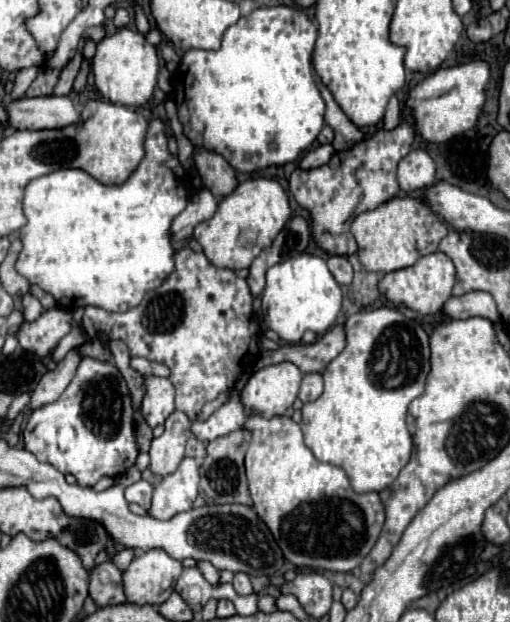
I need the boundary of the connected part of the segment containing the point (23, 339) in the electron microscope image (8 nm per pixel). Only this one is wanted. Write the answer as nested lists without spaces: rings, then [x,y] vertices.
[[[50,309],[48,313],[40,315],[34,323],[22,323],[16,337],[22,349],[30,349],[40,357],[50,355],[50,351],[58,345],[58,341],[70,331],[72,315],[62,309]]]

